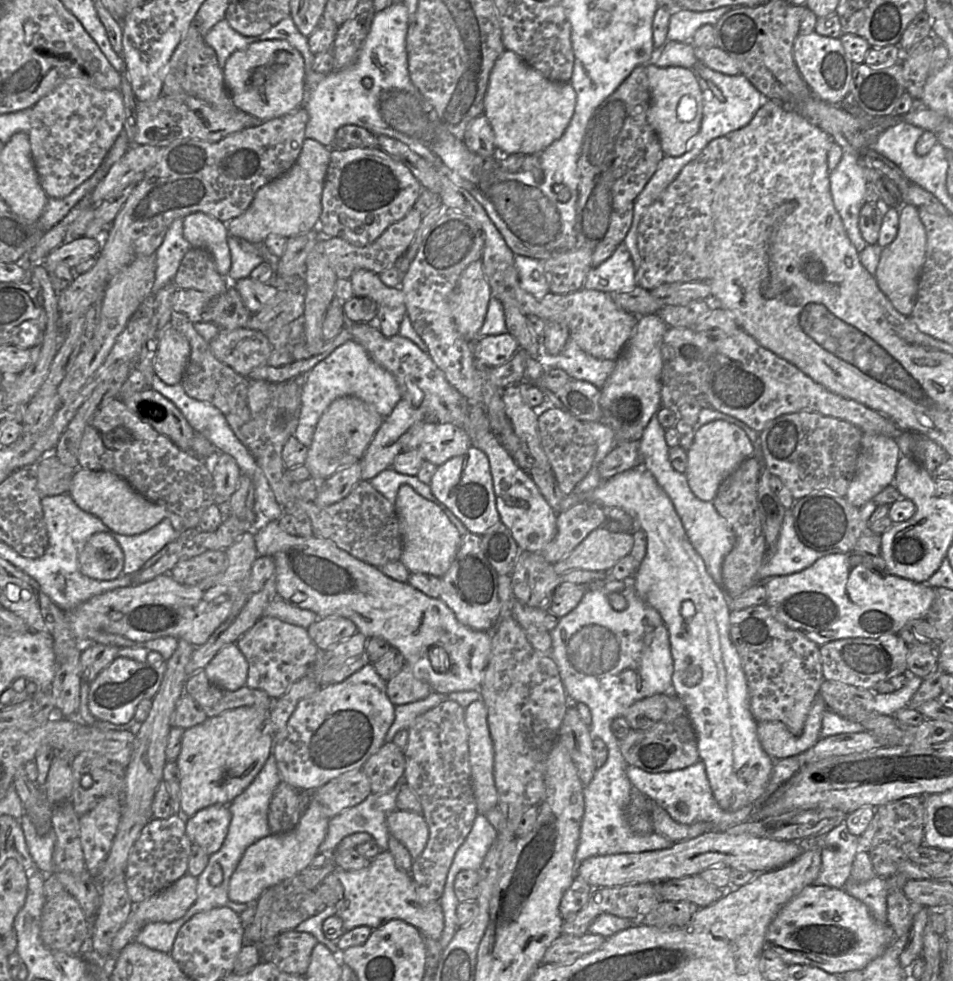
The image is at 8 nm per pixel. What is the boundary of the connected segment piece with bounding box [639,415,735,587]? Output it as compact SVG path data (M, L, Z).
M653 415L639 440L640 454L643 460L642 468L653 475L659 486L669 496L693 548L703 559L713 580L722 587L722 563L734 546L735 535L713 503L697 498L689 487L685 473L677 472L672 467L669 460L669 447L665 440L665 430L659 423L657 416Z

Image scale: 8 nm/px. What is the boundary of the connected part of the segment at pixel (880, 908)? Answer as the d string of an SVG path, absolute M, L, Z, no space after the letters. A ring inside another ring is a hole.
M876 876L864 883L849 880L843 889L864 903L877 922L887 924L887 896L889 889L901 889L908 880L910 879L904 876L894 876L886 879Z

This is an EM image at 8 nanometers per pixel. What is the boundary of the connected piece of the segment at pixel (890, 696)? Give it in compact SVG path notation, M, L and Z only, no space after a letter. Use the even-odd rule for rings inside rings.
M905 672L904 675L906 675L908 680L901 689L886 694L875 693L873 712L885 716L894 716L898 710L909 705L911 698L922 684L923 679L908 672Z

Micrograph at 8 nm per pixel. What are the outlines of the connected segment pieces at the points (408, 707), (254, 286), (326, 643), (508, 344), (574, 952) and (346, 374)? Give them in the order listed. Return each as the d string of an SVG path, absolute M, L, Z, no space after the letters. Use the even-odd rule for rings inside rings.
M431 692L425 699L395 706L395 718L385 736L385 742L392 742L398 731L408 730L418 716L447 699L444 693Z
M251 277L231 282L239 292L246 308L256 314L277 295L279 288L275 283L260 283Z
M331 615L319 618L307 628L307 632L318 649L327 650L355 634L357 627L346 617Z
M509 333L479 337L474 343L474 356L485 367L496 367L511 360L519 350L517 340Z
M586 933L582 936L561 935L546 950L541 964L568 964L599 949L606 938Z
M354 340L337 347L307 374L303 374L301 412L293 434L304 446L310 446L317 423L337 398L355 396L371 405L383 417L388 416L402 399L394 376L372 360L368 352Z

